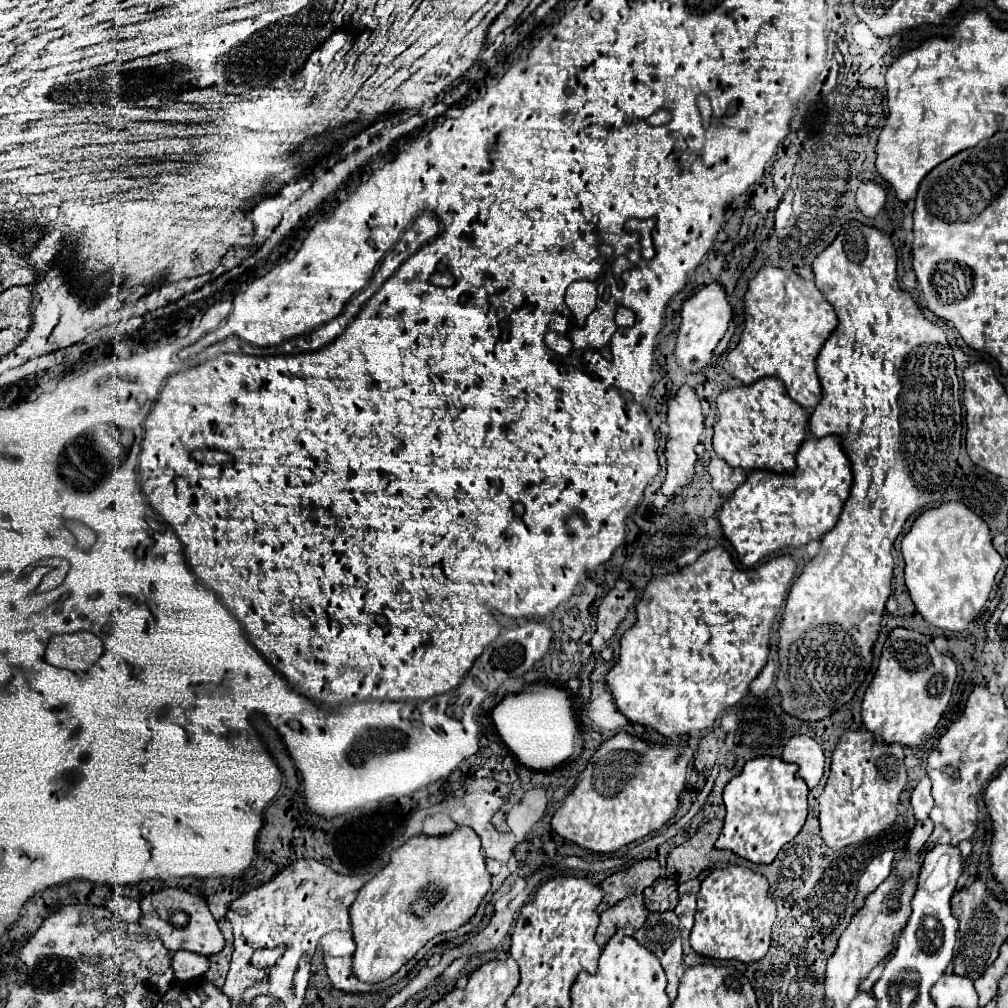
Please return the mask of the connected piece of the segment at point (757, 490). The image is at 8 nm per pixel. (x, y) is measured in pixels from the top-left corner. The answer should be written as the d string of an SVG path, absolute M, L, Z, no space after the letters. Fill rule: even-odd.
M825 436L825 438L807 438L797 452L797 468L791 474L775 474L769 470L753 470L747 474L743 486L739 486L733 496L723 504L719 522L723 526L723 534L735 546L739 554L739 562L747 568L759 564L769 554L785 548L785 546L805 546L811 540L823 538L835 524L841 514L841 508L851 492L853 470L849 458L843 450L841 436Z

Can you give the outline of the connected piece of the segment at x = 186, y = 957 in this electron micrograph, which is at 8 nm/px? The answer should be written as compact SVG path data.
M179 950L171 958L171 966L173 966L175 978L181 982L187 982L187 980L195 980L207 972L209 958L205 958L201 954L191 954L189 950Z

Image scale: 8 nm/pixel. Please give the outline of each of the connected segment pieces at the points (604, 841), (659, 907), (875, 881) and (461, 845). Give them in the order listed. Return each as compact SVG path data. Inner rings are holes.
M619 732L605 740L579 776L577 786L553 814L551 828L595 852L615 852L669 822L685 788L693 750L687 746L653 746L639 736Z
M657 878L649 888L645 888L645 902L649 912L665 912L673 910L679 902L679 892L677 892L677 882L669 878Z
M887 850L879 854L877 858L873 858L873 862L865 868L859 880L859 890L857 890L857 900L855 900L857 906L863 906L863 900L867 898L867 894L871 894L891 874L893 860L895 860L895 850Z
M459 826L451 834L443 836L413 836L403 846L395 848L391 854L391 862L371 878L357 894L351 906L351 930L357 944L353 954L353 974L361 982L381 982L391 978L407 960L411 960L433 936L455 930L463 926L477 910L481 898L491 888L491 874L487 872L481 840L475 830L469 826ZM419 900L427 900L429 908L419 916L413 912L413 906Z

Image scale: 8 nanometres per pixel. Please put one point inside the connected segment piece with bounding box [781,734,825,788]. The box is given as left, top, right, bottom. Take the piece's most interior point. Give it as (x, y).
(803, 750)

